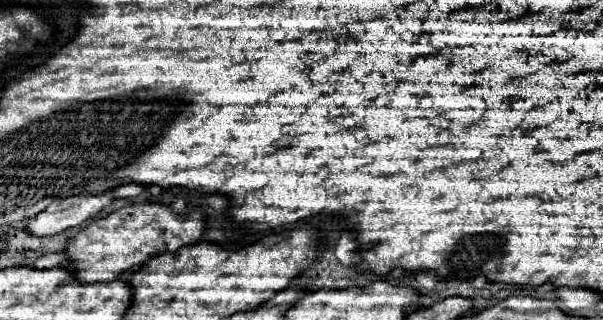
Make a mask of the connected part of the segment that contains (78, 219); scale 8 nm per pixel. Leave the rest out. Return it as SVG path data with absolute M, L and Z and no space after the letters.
M113 189L99 195L79 195L79 197L61 197L55 199L45 211L33 217L27 223L27 231L33 235L55 235L69 227L81 227L87 219L93 219L115 201Z

